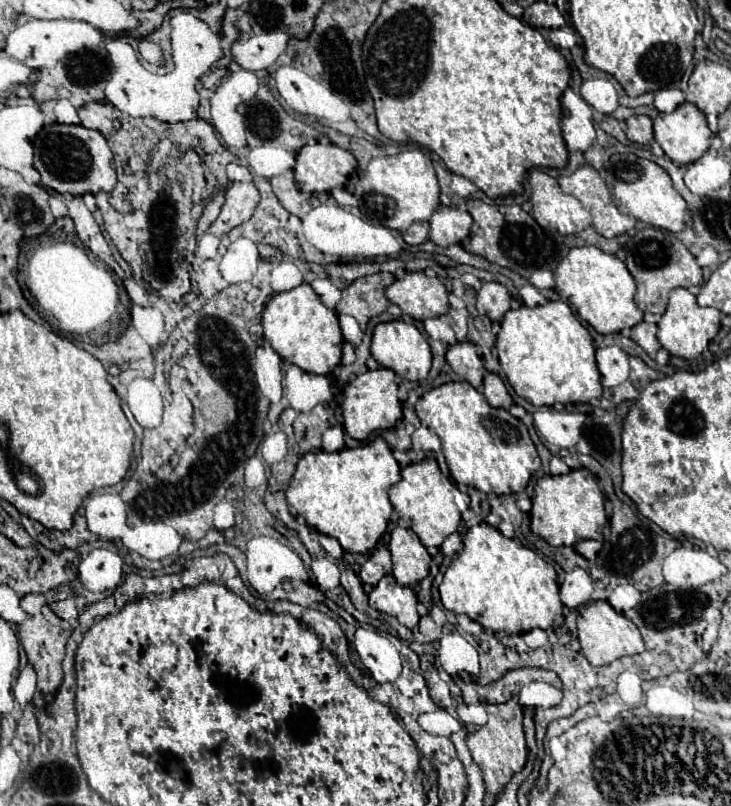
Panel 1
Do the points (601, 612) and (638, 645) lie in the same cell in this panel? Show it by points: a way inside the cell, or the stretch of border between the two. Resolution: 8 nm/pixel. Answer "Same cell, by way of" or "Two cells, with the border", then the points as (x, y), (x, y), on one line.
Same cell, by way of (616, 625)

